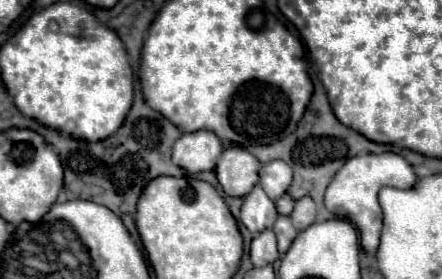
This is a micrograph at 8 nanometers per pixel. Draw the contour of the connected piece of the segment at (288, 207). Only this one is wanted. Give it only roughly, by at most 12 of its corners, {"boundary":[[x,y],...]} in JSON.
{"boundary":[[289,195],[275,201],[279,215],[289,215],[295,201]]}

